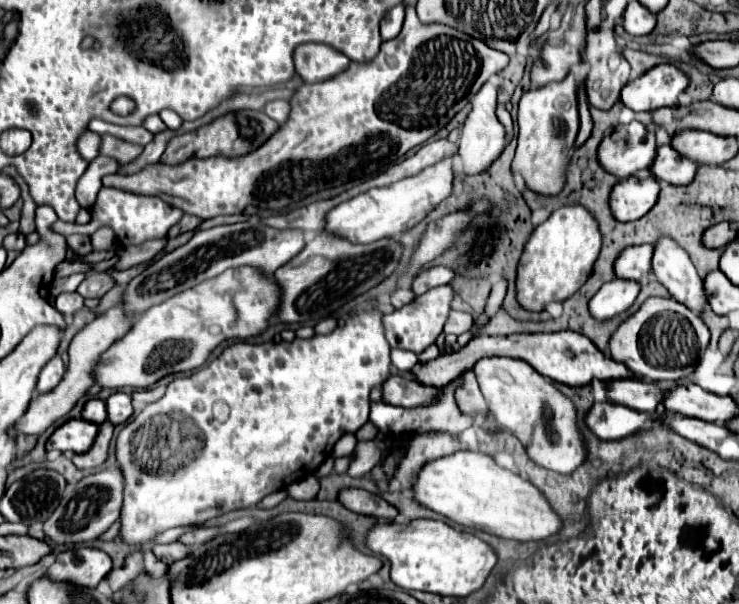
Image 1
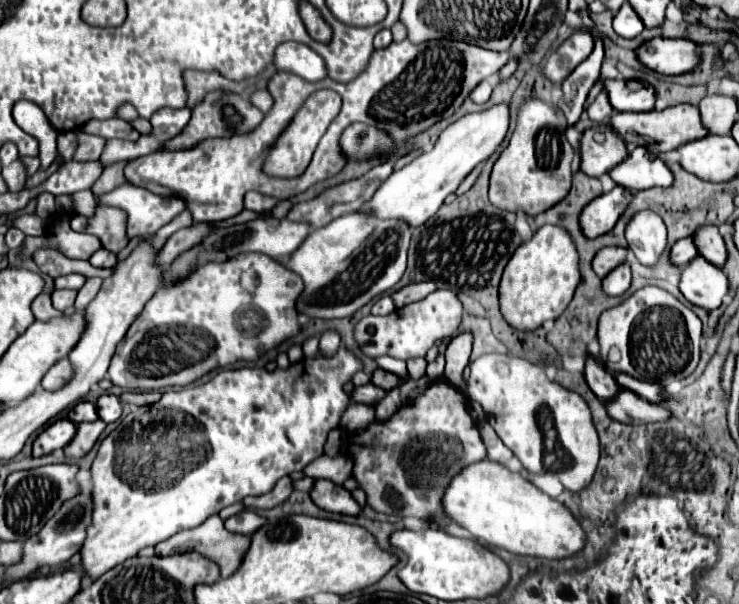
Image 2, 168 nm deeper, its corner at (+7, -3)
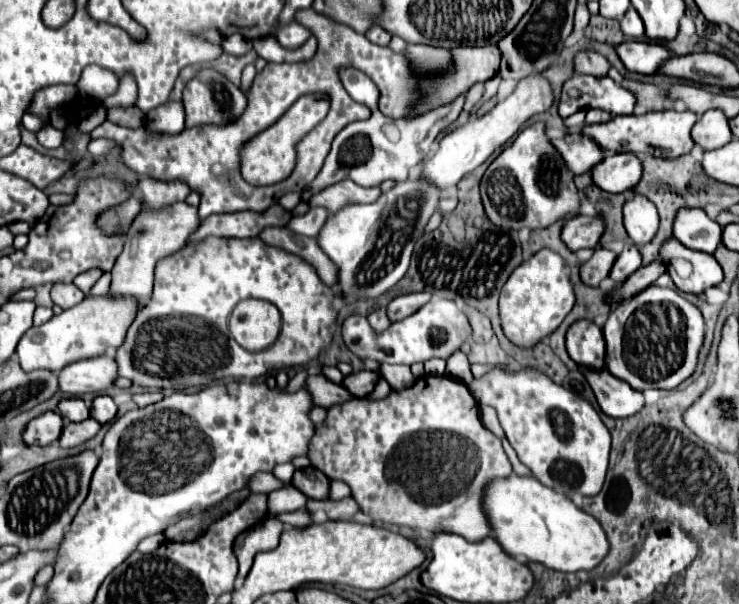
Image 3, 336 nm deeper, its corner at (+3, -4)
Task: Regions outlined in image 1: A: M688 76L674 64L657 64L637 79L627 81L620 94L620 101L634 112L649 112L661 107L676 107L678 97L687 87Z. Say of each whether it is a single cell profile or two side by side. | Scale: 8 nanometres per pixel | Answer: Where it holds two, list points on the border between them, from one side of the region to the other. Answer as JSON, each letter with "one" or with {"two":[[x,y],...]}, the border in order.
{"A":"one"}

